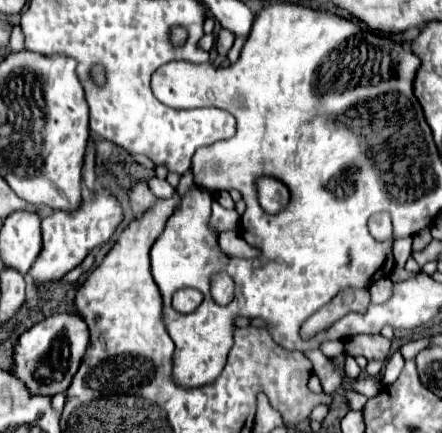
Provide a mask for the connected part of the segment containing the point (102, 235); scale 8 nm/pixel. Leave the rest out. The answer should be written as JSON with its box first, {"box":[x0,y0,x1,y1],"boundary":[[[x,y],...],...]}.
{"box":[28,191,122,287],"boundary":[[[96,191],[78,211],[52,211],[48,217],[42,219],[42,249],[28,271],[28,277],[36,287],[46,287],[58,283],[68,271],[78,267],[84,257],[98,245],[106,243],[112,233],[116,231],[118,223],[122,221],[122,207],[120,203],[106,191]]]}

